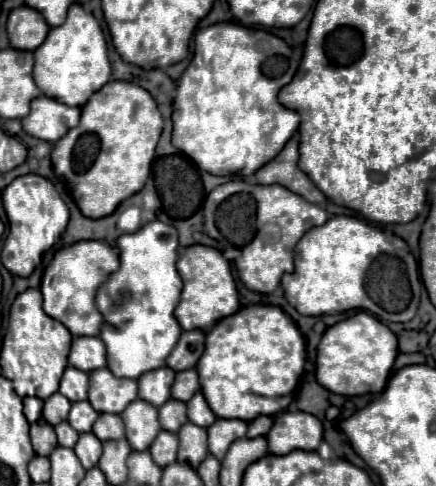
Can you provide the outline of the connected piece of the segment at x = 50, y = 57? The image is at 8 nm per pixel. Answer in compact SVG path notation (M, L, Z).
M71 5L67 21L51 29L43 45L35 49L33 77L43 95L71 107L83 107L89 97L111 79L111 63L103 31L97 19L85 11L83 5Z

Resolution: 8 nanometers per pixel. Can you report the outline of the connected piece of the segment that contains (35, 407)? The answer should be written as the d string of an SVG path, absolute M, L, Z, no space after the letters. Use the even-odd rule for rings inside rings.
M25 397L25 399L23 399L23 405L25 405L23 413L25 413L25 417L27 417L29 423L35 423L35 421L41 419L43 401L39 401L39 397Z

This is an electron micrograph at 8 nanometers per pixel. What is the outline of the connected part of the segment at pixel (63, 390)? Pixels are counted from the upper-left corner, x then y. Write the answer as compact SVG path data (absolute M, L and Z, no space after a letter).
M67 367L67 373L63 375L59 393L65 395L71 403L75 403L75 401L87 399L87 389L89 389L89 375L75 367Z

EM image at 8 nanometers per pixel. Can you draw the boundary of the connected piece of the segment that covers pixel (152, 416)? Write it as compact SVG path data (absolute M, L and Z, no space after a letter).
M133 401L127 405L127 409L121 413L125 421L125 437L133 451L147 451L151 441L161 431L157 409L153 405L147 405L147 401Z

